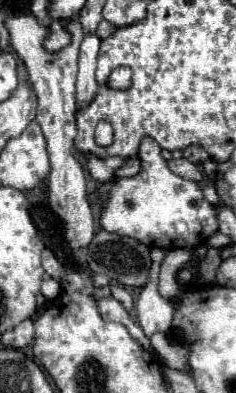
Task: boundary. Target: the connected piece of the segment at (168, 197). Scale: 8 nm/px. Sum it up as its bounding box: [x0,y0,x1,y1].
[101,138,219,250]

